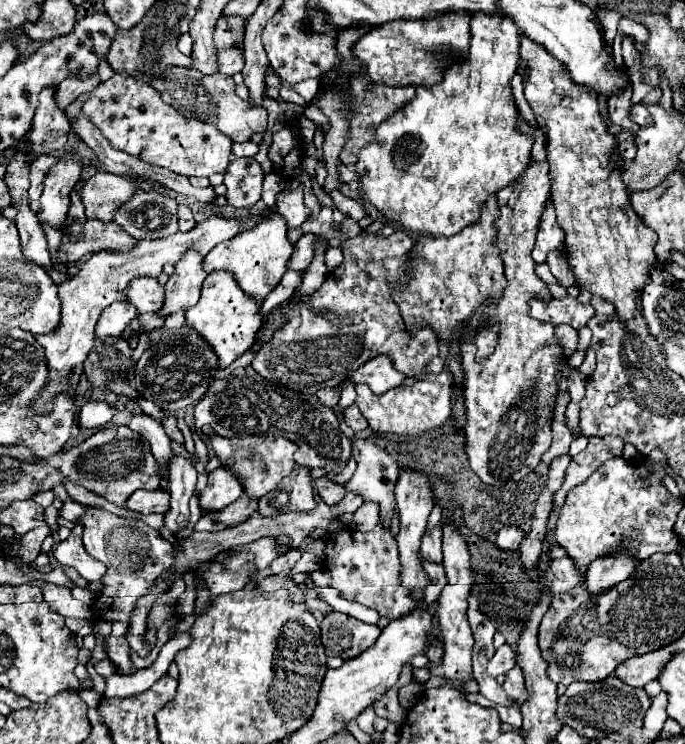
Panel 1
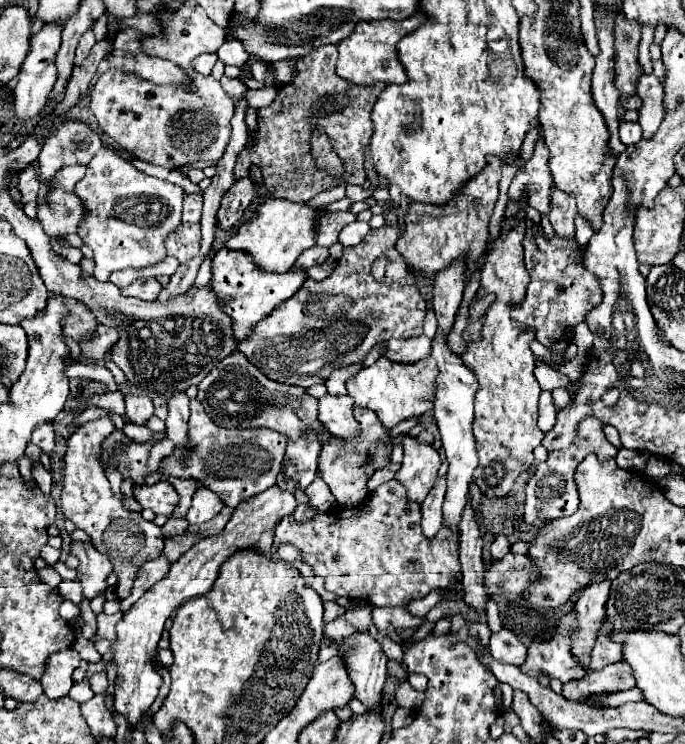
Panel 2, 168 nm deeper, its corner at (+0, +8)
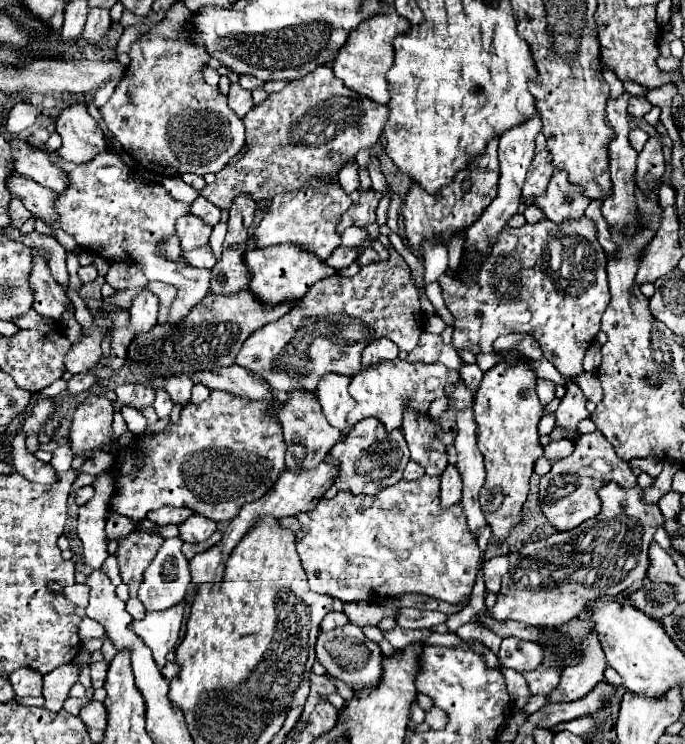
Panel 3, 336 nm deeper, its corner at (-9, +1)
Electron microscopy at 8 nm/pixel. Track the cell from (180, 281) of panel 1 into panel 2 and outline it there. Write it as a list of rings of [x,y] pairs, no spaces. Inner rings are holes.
[[[181,224],[165,238],[167,254],[175,256],[181,264],[189,262],[195,254],[199,254],[201,242],[201,224]]]

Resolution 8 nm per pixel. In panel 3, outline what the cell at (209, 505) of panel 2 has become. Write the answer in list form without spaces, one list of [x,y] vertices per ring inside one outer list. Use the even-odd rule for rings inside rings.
[[[194,513],[190,519],[186,519],[182,525],[180,525],[180,537],[186,541],[186,543],[200,543],[200,541],[206,541],[212,533],[216,531],[216,523],[208,517],[202,517],[198,513]]]

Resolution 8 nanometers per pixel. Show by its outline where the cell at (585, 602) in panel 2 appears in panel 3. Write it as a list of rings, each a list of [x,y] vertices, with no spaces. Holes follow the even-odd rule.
[[[592,631],[586,635],[582,643],[582,657],[576,659],[574,665],[562,669],[562,681],[558,689],[550,693],[550,703],[556,701],[576,701],[590,693],[596,683],[604,679],[606,655],[602,651],[598,633]]]

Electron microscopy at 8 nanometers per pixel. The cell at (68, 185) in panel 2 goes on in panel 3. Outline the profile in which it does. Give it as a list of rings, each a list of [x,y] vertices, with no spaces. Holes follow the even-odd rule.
[[[20,137],[10,139],[10,147],[14,153],[16,171],[20,175],[30,177],[36,183],[40,183],[56,193],[64,193],[64,189],[68,189],[68,185],[70,185],[68,173],[64,173],[60,167],[56,167],[44,151],[28,151],[26,141]]]

